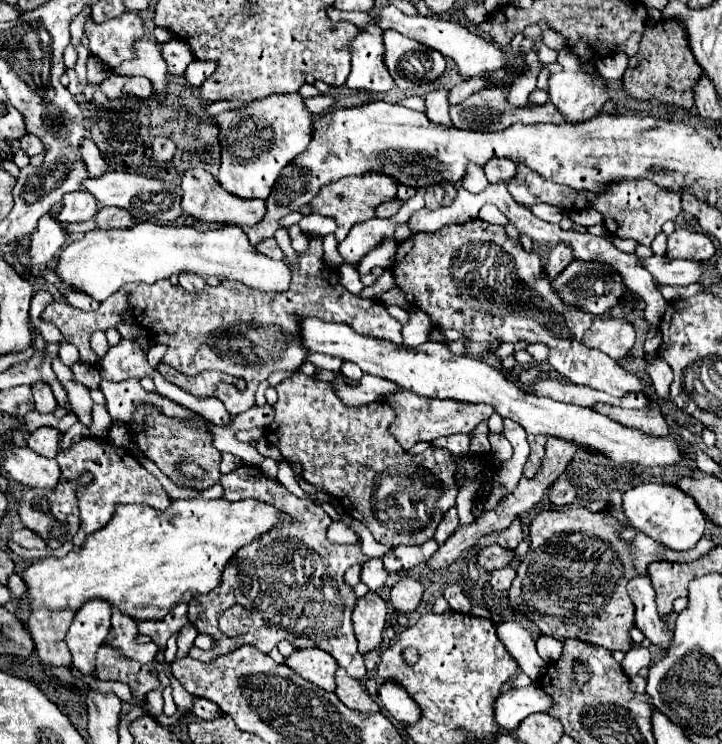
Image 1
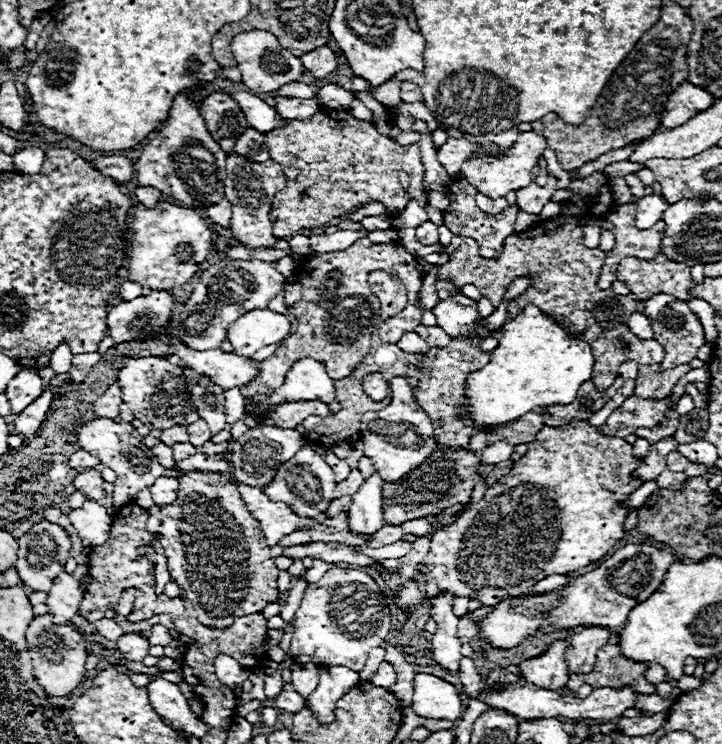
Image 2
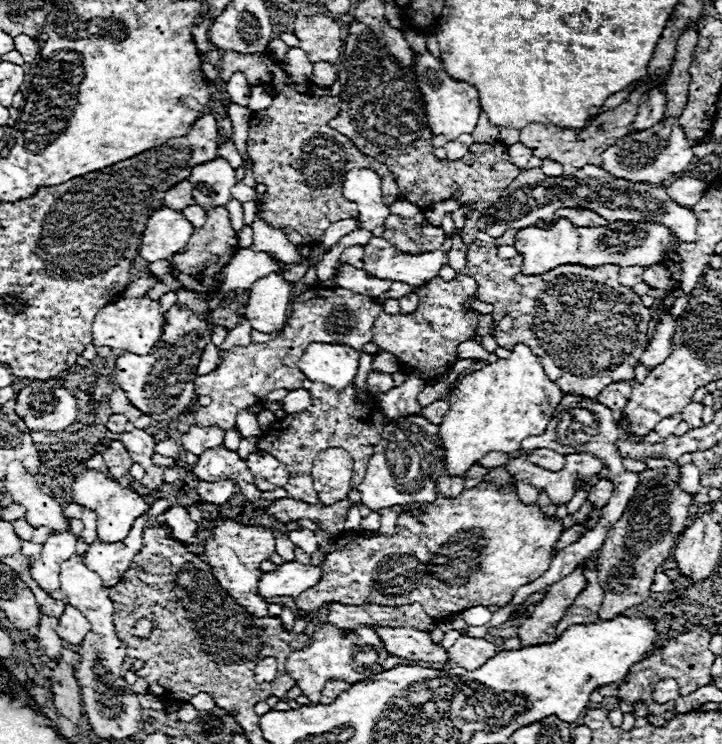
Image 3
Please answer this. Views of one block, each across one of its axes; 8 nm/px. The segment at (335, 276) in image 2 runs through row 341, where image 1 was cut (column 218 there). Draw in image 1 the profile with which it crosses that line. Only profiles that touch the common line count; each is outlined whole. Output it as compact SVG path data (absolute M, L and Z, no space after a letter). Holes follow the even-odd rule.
M310 236L310 250L306 254L300 256L300 270L292 268L292 282L290 282L290 290L284 294L262 294L262 292L252 292L252 288L246 288L244 284L218 284L216 288L208 288L206 292L202 292L200 296L190 296L182 286L172 286L170 280L160 280L158 284L126 284L122 286L118 292L114 292L114 296L110 296L108 300L104 300L100 304L100 308L96 312L84 312L80 308L74 308L68 302L52 302L50 306L46 306L46 310L40 314L40 318L44 322L52 322L58 326L58 330L64 334L64 338L74 344L80 352L80 364L96 364L98 356L96 352L90 348L90 336L96 330L110 330L116 328L122 322L122 314L128 312L130 316L142 320L144 324L152 326L154 330L154 338L150 338L152 344L164 344L168 346L168 354L164 354L162 362L172 366L174 370L188 374L188 376L196 376L204 370L220 370L232 376L240 376L246 380L248 388L244 392L236 390L230 384L218 384L216 386L216 398L222 402L227 411L235 416L240 412L246 412L254 406L254 394L260 382L264 382L272 372L298 372L300 366L304 364L306 356L310 354L310 350L304 346L302 336L300 336L300 322L302 318L314 316L320 318L324 322L344 322L348 324L354 332L364 334L364 336L374 336L374 338L384 338L390 340L394 344L402 344L402 324L392 318L386 310L386 306L378 300L362 300L354 294L350 294L338 278L338 272L332 270L330 276L330 268L326 268L324 258L322 258L322 236Z

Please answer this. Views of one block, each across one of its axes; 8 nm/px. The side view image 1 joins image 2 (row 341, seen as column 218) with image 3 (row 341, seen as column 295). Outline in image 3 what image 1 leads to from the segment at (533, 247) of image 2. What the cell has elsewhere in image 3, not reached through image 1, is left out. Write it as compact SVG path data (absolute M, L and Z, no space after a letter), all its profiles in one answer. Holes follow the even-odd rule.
M468 246L466 268L462 274L476 280L478 300L494 306L490 316L496 324L506 312L516 320L510 332L494 330L492 336L496 344L506 350L512 350L516 342L528 344L532 354L540 358L548 378L556 378L556 384L564 394L596 400L604 386L632 380L634 366L640 362L644 346L648 344L646 332L652 310L642 304L638 294L620 284L620 268L556 266L556 270L540 276L524 276L520 266L520 254L502 260L496 254L496 246Z

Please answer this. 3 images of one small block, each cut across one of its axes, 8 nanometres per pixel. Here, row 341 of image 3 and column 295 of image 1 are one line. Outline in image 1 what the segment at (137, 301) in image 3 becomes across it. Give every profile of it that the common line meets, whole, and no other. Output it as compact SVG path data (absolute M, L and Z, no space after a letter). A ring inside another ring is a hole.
M274 94L212 118L220 130L222 166L218 182L242 198L268 198L280 172L306 150L312 138L312 114L300 94Z

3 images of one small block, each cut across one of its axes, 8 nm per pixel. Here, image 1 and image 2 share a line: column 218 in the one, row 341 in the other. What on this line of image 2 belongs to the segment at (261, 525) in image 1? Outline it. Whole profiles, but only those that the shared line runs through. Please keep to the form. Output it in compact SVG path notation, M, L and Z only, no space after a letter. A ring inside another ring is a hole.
M526 306L500 330L500 342L490 362L466 378L468 418L474 426L500 426L518 420L534 408L570 404L580 386L590 380L594 366L592 350L586 342L570 338L562 326L544 316L536 306Z

